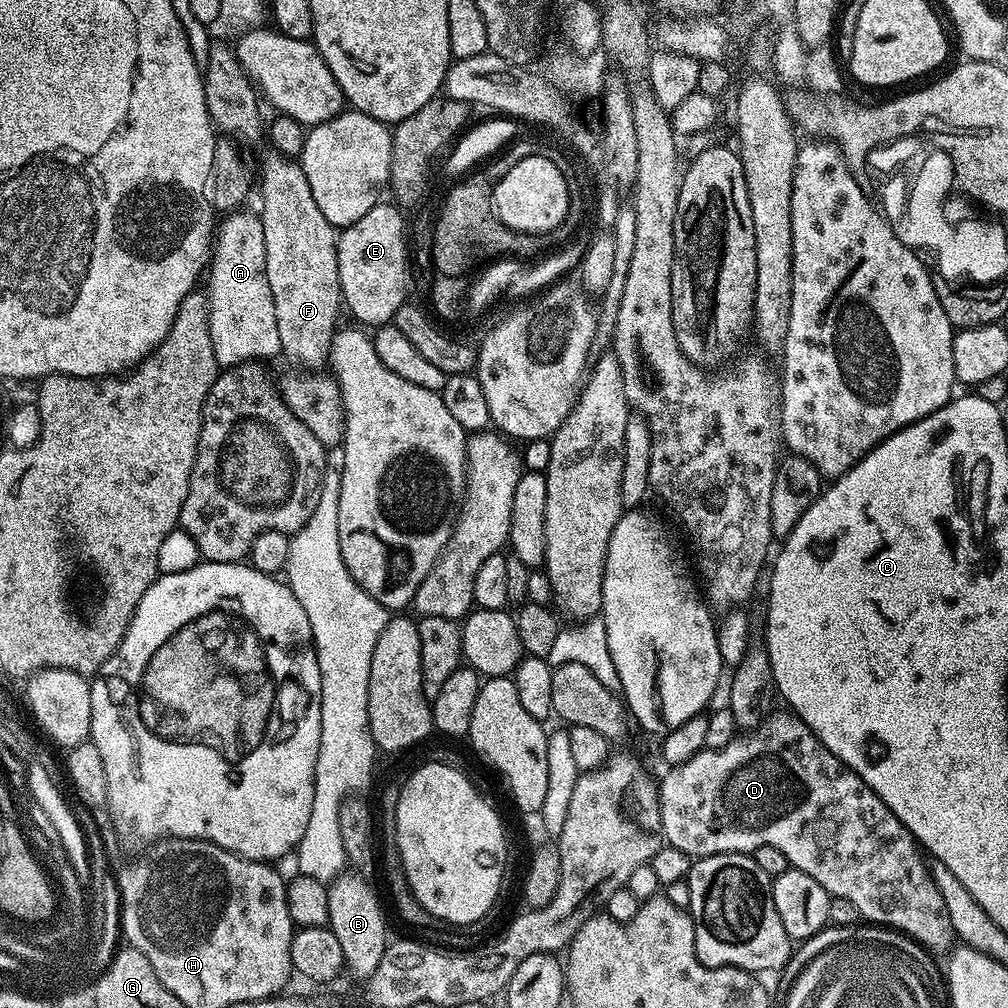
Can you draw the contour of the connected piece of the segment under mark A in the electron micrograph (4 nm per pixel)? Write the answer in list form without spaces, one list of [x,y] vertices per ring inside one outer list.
[[[237,210],[229,213],[216,234],[209,265],[209,315],[211,344],[219,367],[237,367],[252,358],[278,356],[281,343],[274,300],[266,279],[265,227],[257,213]]]

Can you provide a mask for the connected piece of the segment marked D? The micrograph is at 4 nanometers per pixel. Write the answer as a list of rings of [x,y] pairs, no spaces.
[[[773,711],[755,731],[739,735],[725,748],[699,752],[690,762],[667,769],[664,781],[658,784],[659,829],[667,847],[699,858],[723,852],[750,854],[758,846],[775,846],[786,854],[791,867],[810,874],[829,896],[854,902],[865,921],[899,930],[928,950],[947,953],[954,942],[950,914],[946,914],[946,904],[928,873],[915,836],[856,771],[826,750],[796,715],[783,711]]]

